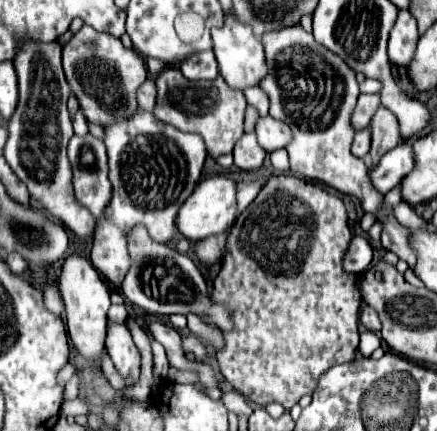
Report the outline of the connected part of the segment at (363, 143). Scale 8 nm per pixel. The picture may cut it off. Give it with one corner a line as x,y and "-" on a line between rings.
364,128
364,130
358,130
354,136
352,154
358,158
364,158
368,154
368,150
370,150
370,128

